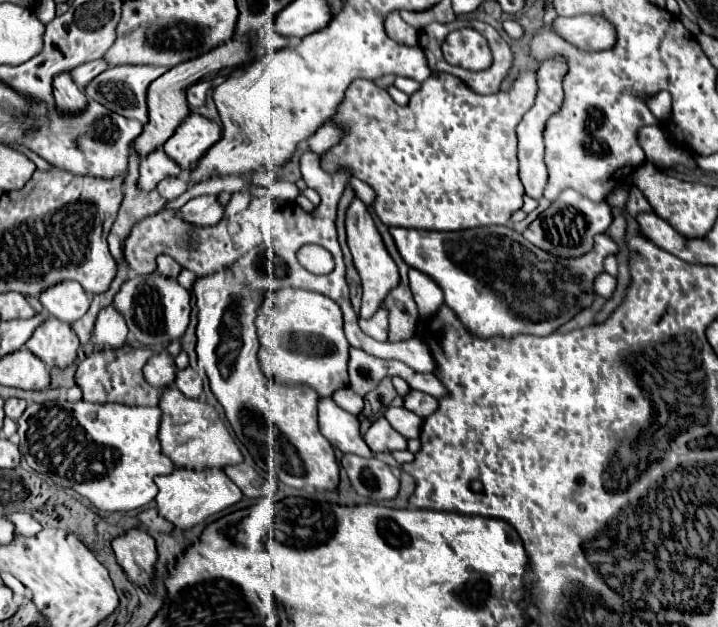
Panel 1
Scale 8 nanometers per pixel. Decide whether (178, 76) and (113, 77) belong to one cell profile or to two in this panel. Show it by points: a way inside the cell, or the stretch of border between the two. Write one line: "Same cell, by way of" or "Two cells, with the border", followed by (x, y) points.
Two cells, with the border (144, 126), (149, 122), (147, 99), (149, 85), (151, 85), (151, 83), (155, 81), (155, 79), (162, 77), (163, 73), (166, 73), (168, 71)

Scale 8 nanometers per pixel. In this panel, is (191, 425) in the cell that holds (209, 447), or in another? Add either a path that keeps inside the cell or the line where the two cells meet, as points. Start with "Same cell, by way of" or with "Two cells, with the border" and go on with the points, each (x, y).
Same cell, by way of (206, 440)

